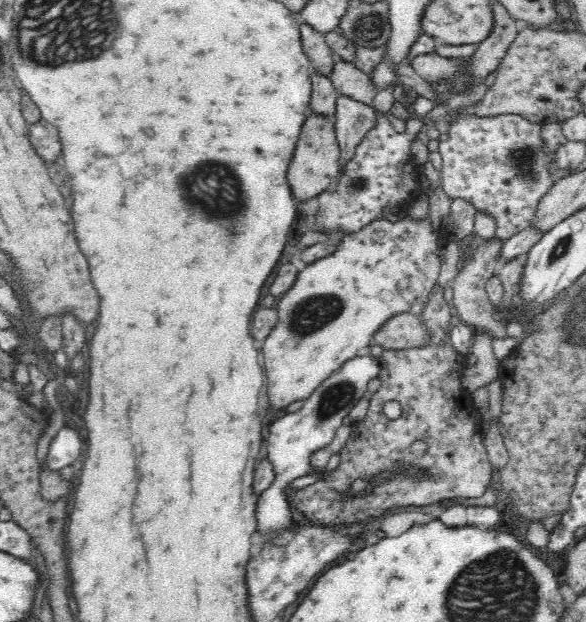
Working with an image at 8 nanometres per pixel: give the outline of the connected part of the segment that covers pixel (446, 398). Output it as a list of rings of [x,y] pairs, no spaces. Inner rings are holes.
[[[438,281],[435,285],[432,285],[426,298],[414,310],[415,315],[422,322],[422,327],[426,329],[429,341],[421,347],[385,350],[377,358],[380,361],[380,373],[377,379],[381,382],[381,387],[378,392],[373,393],[372,400],[377,401],[379,407],[371,409],[371,405],[368,405],[367,415],[361,420],[361,423],[357,423],[357,431],[359,431],[355,435],[357,443],[351,441],[353,445],[343,446],[341,465],[324,475],[317,483],[298,490],[293,497],[287,498],[296,513],[313,520],[313,522],[319,522],[319,524],[350,520],[355,515],[359,518],[371,517],[371,515],[375,517],[375,515],[381,515],[385,509],[400,505],[429,505],[439,501],[439,499],[481,497],[487,491],[487,487],[494,485],[496,472],[489,462],[483,444],[484,436],[473,427],[479,417],[471,415],[471,419],[469,419],[471,401],[467,401],[467,397],[463,397],[466,392],[461,387],[460,379],[465,366],[462,364],[461,357],[455,353],[449,336],[448,323],[454,313],[453,308],[449,305],[449,298],[449,289],[441,287]],[[385,401],[399,401],[401,403],[399,419],[389,419],[385,416],[383,409],[381,409],[381,405]],[[417,441],[425,443],[423,453],[413,451],[413,443],[417,443]],[[407,462],[425,467],[428,477],[420,483],[420,481],[405,479],[396,475],[395,480],[392,478],[393,484],[392,482],[384,484],[383,489],[379,489],[379,493],[371,493],[371,497],[365,497],[362,503],[356,501],[340,503],[336,499],[335,492],[343,489],[343,486],[351,485],[353,481],[361,482],[367,477],[367,474],[378,474],[381,470],[398,468]]]

